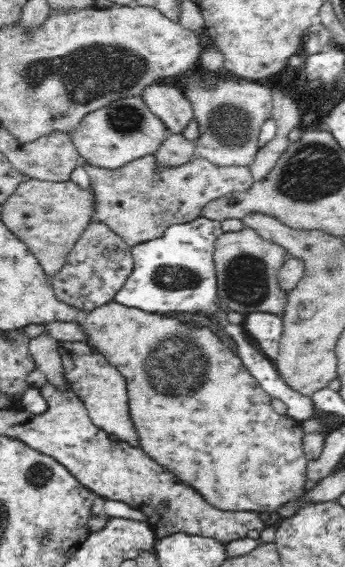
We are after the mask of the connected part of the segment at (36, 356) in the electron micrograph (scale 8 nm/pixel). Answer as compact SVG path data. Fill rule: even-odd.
M42 331L38 337L34 337L30 341L30 355L36 361L38 369L46 373L48 381L54 383L56 387L62 389L70 389L66 379L64 379L64 363L60 357L60 349L58 349L58 339L54 339L48 331Z

